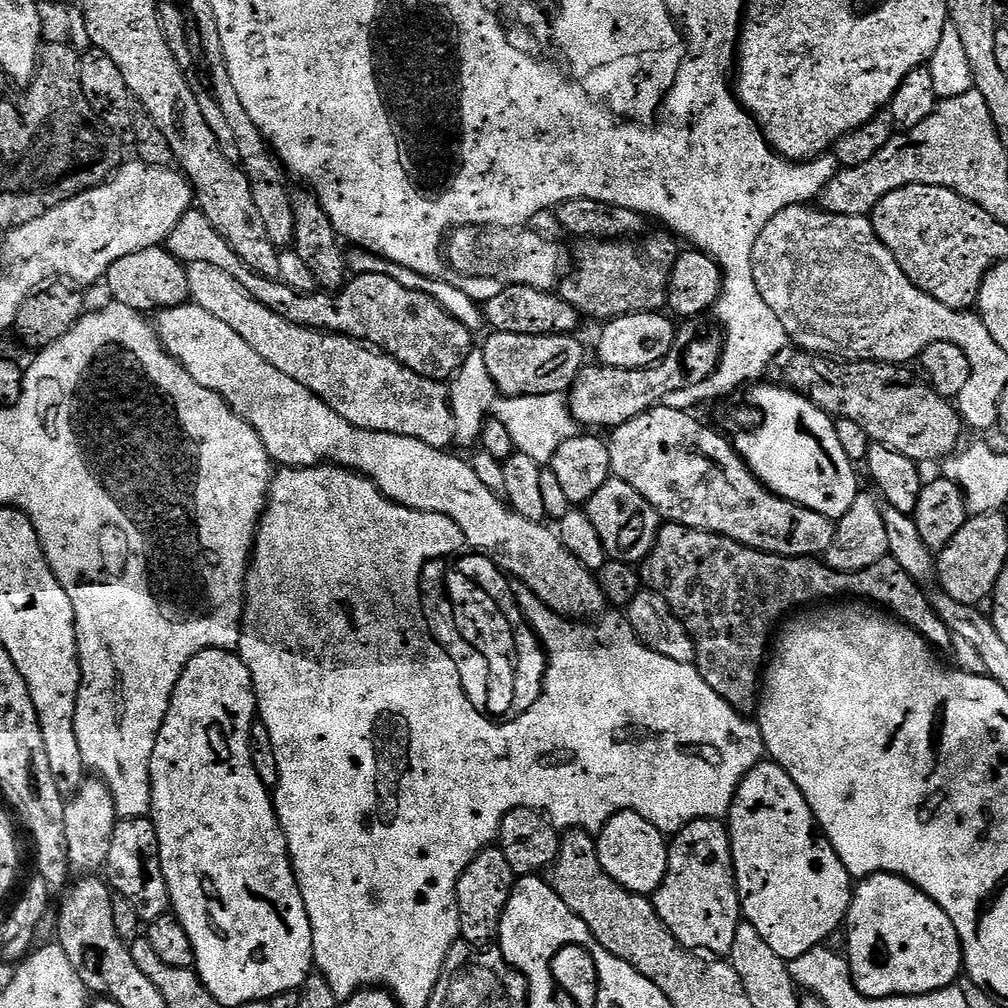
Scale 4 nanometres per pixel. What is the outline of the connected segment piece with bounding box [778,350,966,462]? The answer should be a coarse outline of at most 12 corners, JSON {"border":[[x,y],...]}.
{"border":[[803,350],[779,383],[871,443],[943,461],[966,425],[927,383]]}

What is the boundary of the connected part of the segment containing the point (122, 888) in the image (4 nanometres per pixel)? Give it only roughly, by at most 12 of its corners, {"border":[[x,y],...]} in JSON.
{"border":[[148,816],[117,819],[106,880],[150,922],[172,899]]}

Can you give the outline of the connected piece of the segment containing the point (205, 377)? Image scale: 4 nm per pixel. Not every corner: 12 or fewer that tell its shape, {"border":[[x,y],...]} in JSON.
{"border":[[189,302],[154,327],[277,465],[327,462],[442,514],[556,615],[599,579],[455,451],[355,428]]}

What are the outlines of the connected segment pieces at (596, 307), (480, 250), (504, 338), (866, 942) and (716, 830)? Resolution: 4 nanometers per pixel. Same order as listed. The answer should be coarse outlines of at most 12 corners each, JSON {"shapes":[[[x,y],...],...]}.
{"shapes":[[[660,230],[581,239],[558,295],[599,322],[660,312],[678,255]],[[458,228],[446,264],[461,277],[549,290],[560,248],[523,228]],[[492,332],[502,396],[567,393],[586,364],[572,334]],[[901,876],[859,881],[848,967],[872,1000],[953,987],[946,910]],[[724,820],[671,837],[651,897],[683,948],[731,957],[742,922]]]}

